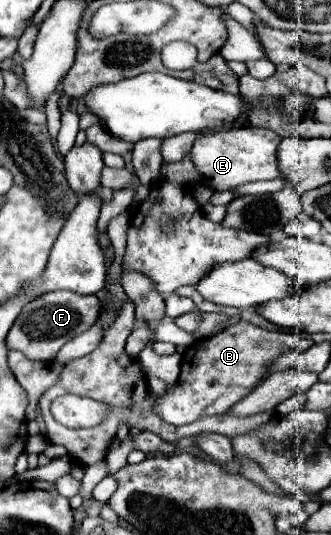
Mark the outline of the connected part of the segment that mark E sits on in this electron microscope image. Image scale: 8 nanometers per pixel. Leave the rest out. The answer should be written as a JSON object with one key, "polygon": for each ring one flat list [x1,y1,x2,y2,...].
{"polygon":[[242,126,226,132,216,132,210,136,198,136,192,146,192,164,202,176,202,182,210,190,230,190,246,182,256,180,272,180,280,176,276,148,280,144,280,136,270,128,254,128]]}

